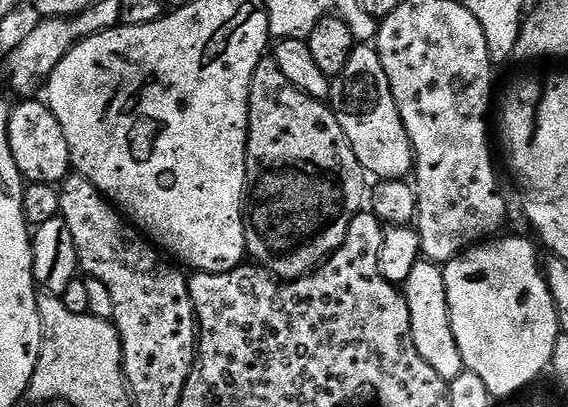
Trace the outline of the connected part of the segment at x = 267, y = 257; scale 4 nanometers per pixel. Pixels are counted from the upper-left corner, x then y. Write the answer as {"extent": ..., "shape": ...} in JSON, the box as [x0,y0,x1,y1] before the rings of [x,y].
{"extent":[242,58,368,282],"shape":[[[263,58],[256,66],[256,74],[252,74],[250,79],[250,129],[246,139],[246,194],[244,197],[244,207],[242,209],[242,221],[246,224],[246,254],[247,257],[257,267],[264,272],[269,272],[271,276],[285,282],[287,280],[299,280],[301,276],[306,276],[314,271],[328,257],[339,248],[348,234],[348,226],[352,218],[363,211],[365,202],[368,200],[368,188],[366,192],[366,180],[368,173],[360,166],[340,122],[334,117],[334,111],[330,109],[329,103],[314,100],[307,92],[300,91],[284,74],[280,74],[280,66],[272,58]]]}

